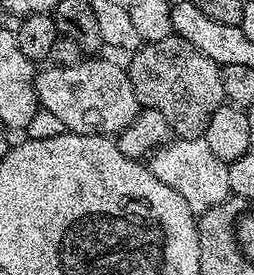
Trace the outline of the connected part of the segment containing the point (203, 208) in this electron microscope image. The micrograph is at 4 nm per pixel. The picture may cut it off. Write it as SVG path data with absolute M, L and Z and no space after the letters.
M176 138L152 151L146 162L148 171L162 184L174 188L182 200L192 210L192 213L199 216L206 213L210 208L222 204L232 194L230 188L230 176L228 175L228 163L218 160L210 144L206 144L203 138Z

